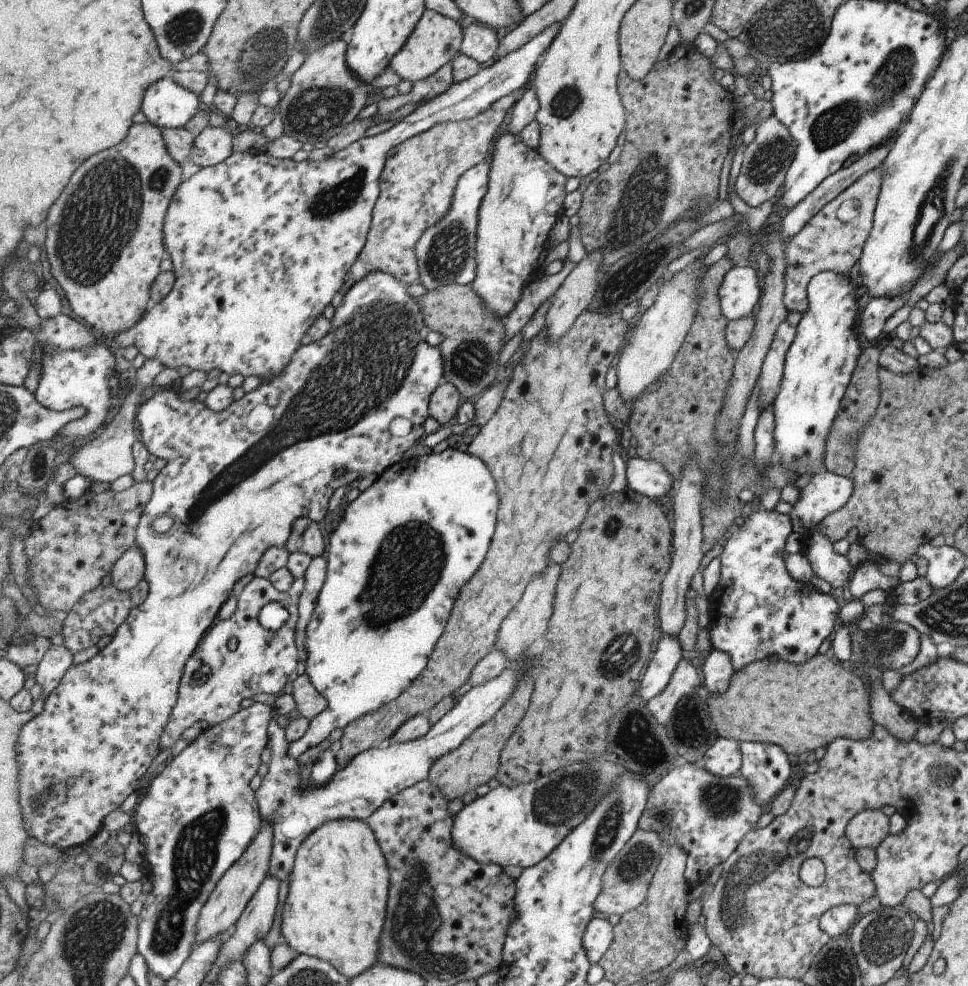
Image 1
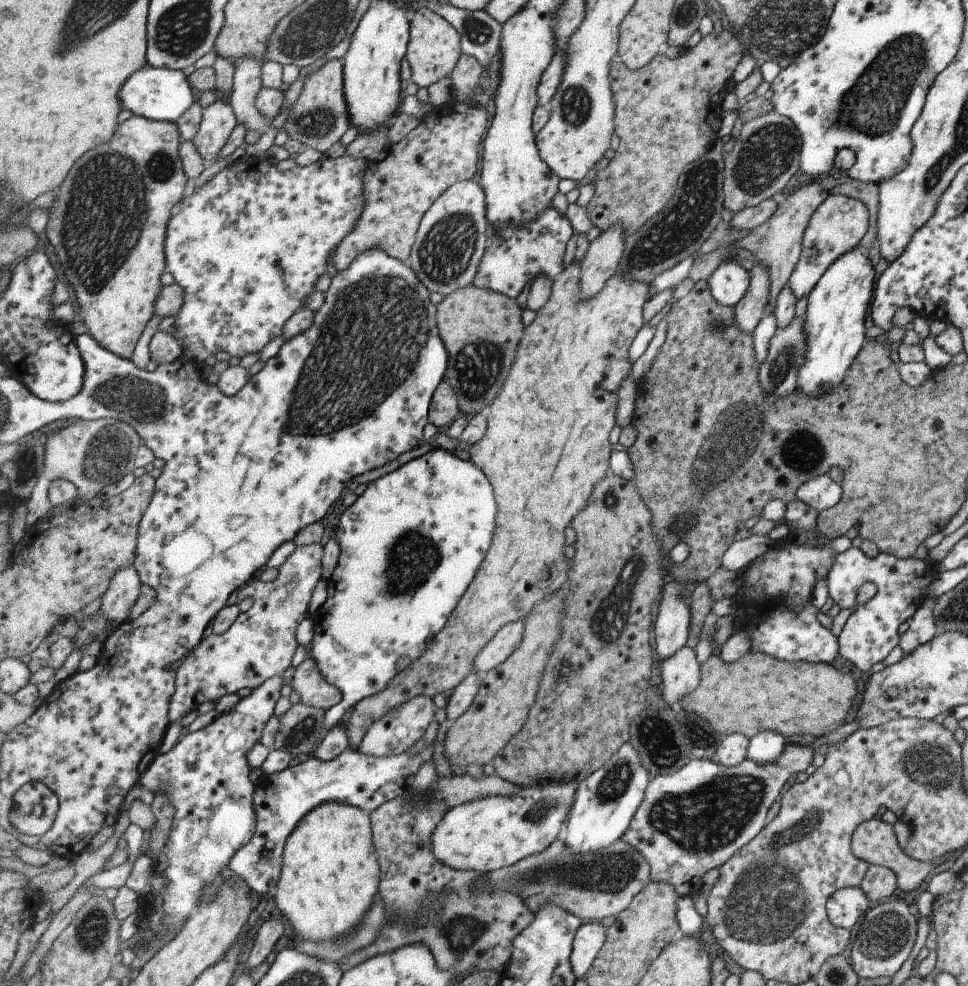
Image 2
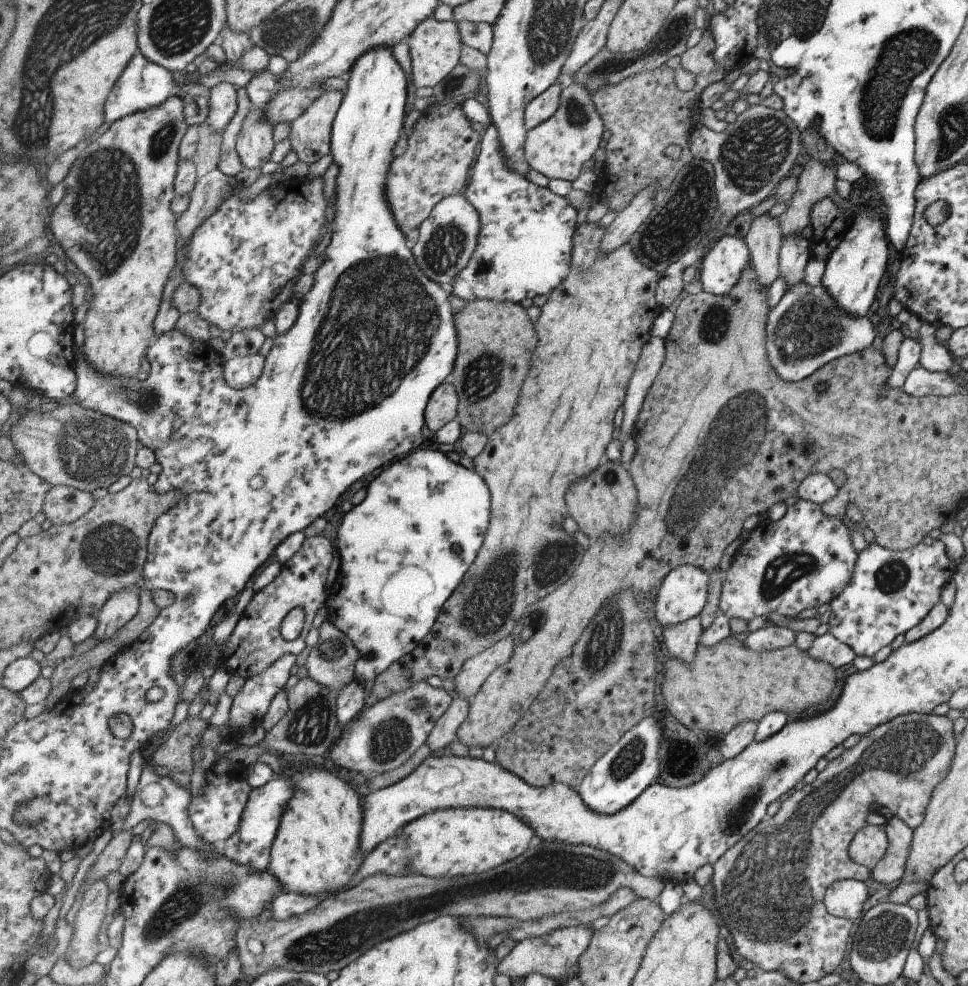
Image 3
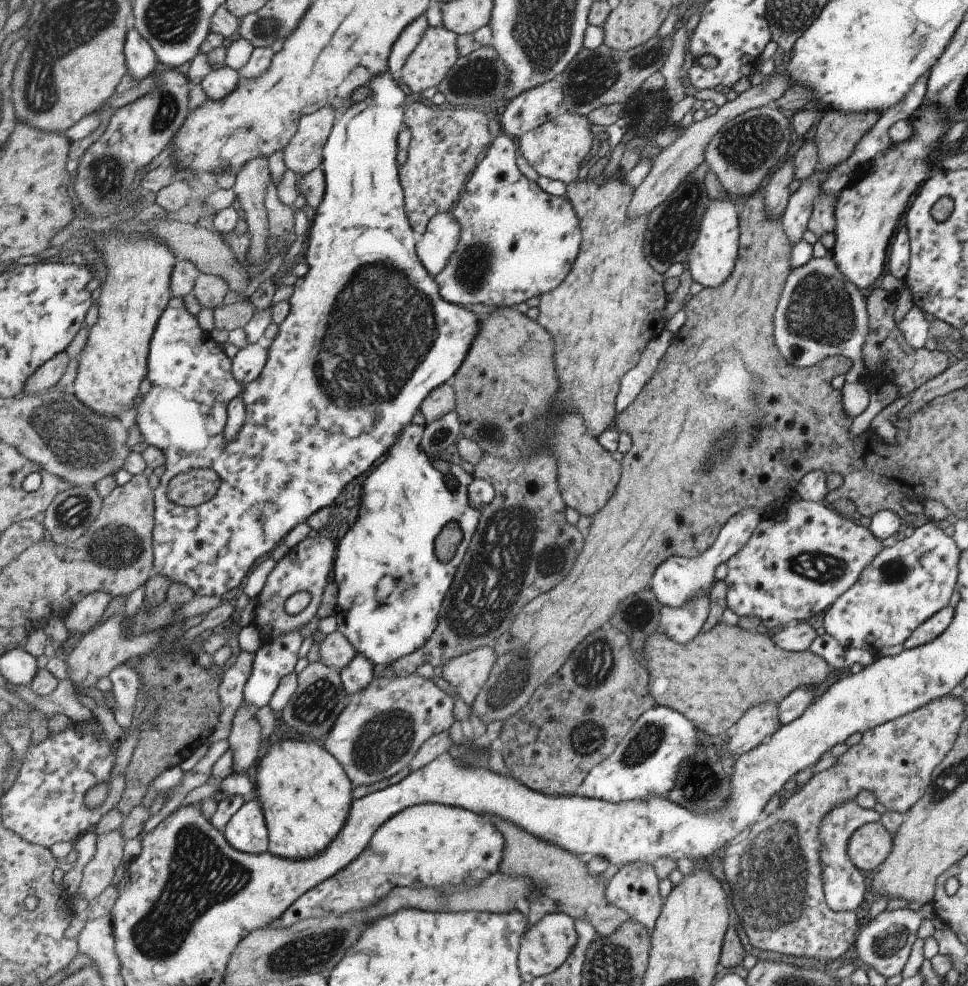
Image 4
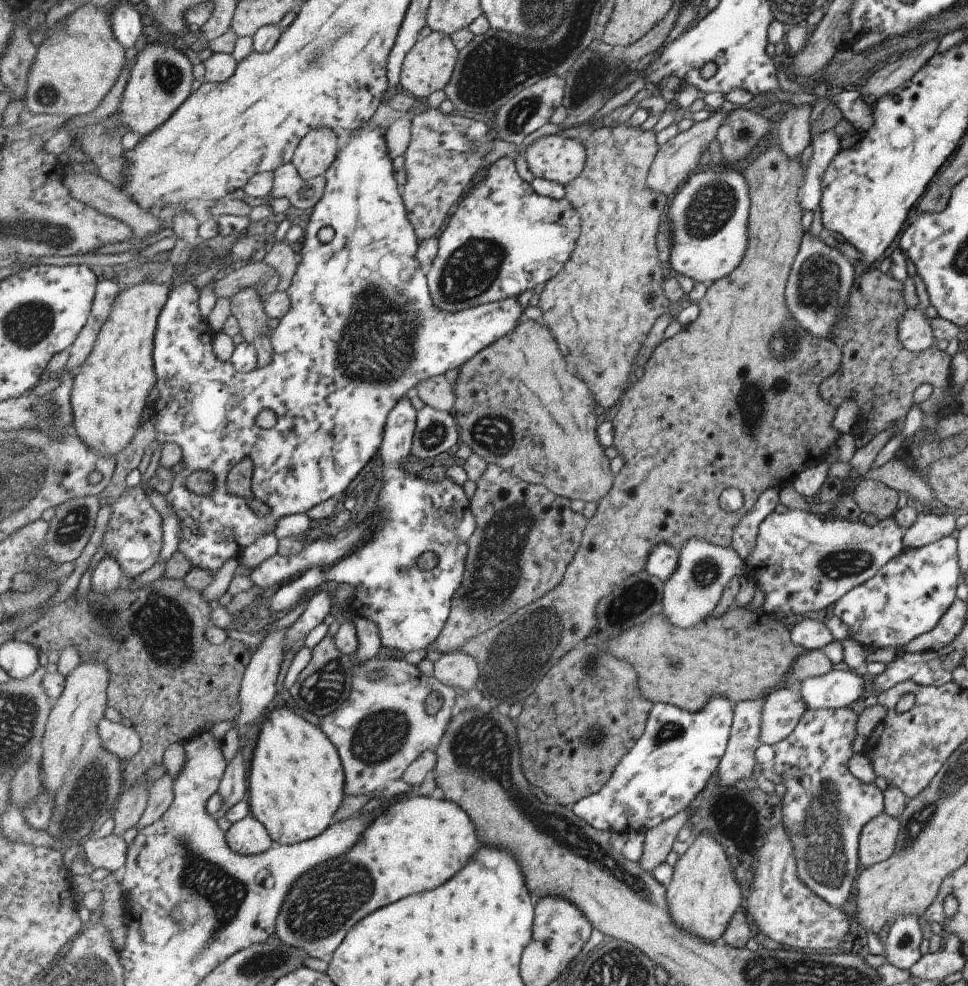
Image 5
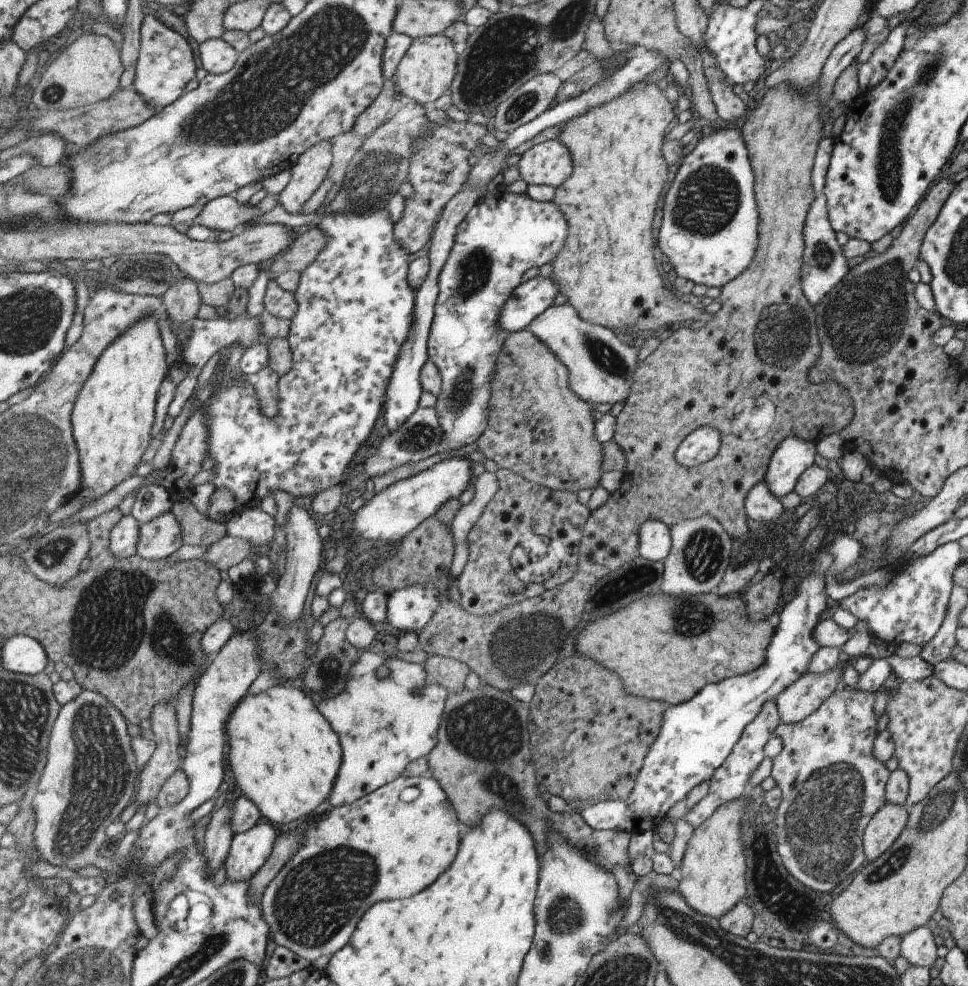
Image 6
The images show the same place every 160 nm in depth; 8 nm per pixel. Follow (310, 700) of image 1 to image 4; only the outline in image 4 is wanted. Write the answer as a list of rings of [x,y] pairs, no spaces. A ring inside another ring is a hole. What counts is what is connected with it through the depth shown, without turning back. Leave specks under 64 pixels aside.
[[[339,630],[322,637],[320,660],[327,666],[343,670],[356,656],[355,645]]]

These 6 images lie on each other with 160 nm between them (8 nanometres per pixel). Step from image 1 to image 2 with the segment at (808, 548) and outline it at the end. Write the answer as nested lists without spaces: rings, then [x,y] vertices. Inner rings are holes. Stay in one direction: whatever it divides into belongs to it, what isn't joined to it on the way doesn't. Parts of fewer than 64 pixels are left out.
[[[850,547],[844,552],[837,553],[829,573],[825,578],[827,583],[827,592],[829,602],[833,602],[840,609],[851,610],[853,612],[845,624],[841,628],[841,632],[837,638],[837,656],[851,664],[855,665],[861,672],[871,672],[873,664],[882,662],[887,654],[898,644],[899,632],[898,628],[905,620],[910,620],[915,613],[917,606],[925,599],[925,592],[927,586],[933,582],[933,578],[939,573],[938,565],[935,563],[928,563],[927,561],[917,560],[917,558],[895,558],[889,556],[888,553],[879,551],[875,558],[867,558],[859,548]],[[864,582],[870,582],[877,590],[876,595],[868,600],[864,605],[860,605],[861,601],[858,599],[858,594],[863,587]]]

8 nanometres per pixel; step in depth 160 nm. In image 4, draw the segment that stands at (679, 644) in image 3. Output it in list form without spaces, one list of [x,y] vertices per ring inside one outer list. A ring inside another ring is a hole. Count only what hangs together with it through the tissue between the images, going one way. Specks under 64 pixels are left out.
[[[708,594],[689,600],[681,608],[663,605],[661,608],[660,629],[667,633],[667,636],[677,644],[689,644],[703,630],[705,618],[709,611]]]

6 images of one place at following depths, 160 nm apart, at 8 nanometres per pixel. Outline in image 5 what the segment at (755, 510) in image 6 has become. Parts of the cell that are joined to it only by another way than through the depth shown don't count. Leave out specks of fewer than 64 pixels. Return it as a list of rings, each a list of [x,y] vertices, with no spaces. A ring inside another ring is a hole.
[[[787,509],[786,512],[777,513],[771,511],[758,524],[756,543],[751,554],[743,561],[746,568],[743,572],[754,580],[765,594],[765,600],[760,610],[781,619],[791,614],[807,614],[812,610],[830,608],[854,586],[860,585],[871,578],[879,568],[903,548],[902,538],[906,528],[899,526],[893,518],[893,513],[887,518],[877,521],[873,526],[867,526],[862,522],[843,519],[832,519],[827,516],[814,515],[805,511]]]

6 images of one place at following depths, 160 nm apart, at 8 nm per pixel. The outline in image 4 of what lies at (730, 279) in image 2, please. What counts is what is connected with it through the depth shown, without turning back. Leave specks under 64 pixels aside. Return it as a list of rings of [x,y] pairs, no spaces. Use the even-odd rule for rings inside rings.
[[[727,197],[708,199],[699,234],[688,256],[688,268],[692,280],[704,287],[719,287],[733,270],[738,251],[738,213]]]

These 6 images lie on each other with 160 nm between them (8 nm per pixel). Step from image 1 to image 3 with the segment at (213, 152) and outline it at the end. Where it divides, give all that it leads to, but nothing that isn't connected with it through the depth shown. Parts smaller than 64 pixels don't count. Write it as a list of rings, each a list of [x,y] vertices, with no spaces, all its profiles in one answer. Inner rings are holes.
[[[221,83],[211,89],[209,118],[205,124],[214,131],[225,128],[237,112],[238,88],[233,84]]]

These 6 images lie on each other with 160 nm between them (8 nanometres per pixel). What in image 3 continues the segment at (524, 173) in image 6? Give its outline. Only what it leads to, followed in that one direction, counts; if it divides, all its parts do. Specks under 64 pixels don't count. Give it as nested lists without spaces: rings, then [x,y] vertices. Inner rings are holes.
[[[585,82],[563,88],[557,112],[540,126],[529,130],[525,152],[532,169],[550,180],[564,179],[570,182],[583,174],[585,162],[595,156],[606,129],[604,117],[591,96]]]

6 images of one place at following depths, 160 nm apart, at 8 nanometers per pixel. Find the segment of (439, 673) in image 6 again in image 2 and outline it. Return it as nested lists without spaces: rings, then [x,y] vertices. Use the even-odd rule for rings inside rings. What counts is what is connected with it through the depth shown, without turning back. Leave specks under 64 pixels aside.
[[[526,618],[507,624],[497,632],[495,639],[477,656],[474,672],[486,675],[497,666],[501,666],[521,646],[526,632]]]

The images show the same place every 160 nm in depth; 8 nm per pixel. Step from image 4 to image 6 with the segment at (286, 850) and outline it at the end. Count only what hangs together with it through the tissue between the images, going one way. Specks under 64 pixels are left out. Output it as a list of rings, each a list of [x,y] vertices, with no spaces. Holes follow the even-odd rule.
[[[291,684],[275,685],[260,693],[248,693],[240,702],[237,703],[236,710],[232,712],[231,718],[227,724],[228,738],[228,764],[238,786],[244,791],[257,806],[261,809],[263,818],[267,818],[271,824],[281,824],[287,826],[291,822],[297,822],[301,818],[311,818],[317,810],[328,805],[328,796],[332,794],[333,787],[336,786],[336,780],[339,778],[341,763],[343,762],[343,748],[339,734],[333,730],[332,724],[325,718],[318,706],[315,706],[313,698],[305,688]]]

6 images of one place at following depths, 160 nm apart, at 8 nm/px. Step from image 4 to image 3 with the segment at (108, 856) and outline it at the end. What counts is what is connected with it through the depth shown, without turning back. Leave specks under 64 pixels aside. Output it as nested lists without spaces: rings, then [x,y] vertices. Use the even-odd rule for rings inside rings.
[[[103,878],[95,886],[91,886],[82,898],[81,907],[73,923],[75,932],[66,957],[66,962],[72,969],[79,970],[95,963],[95,956],[104,950],[97,937],[103,919],[109,915],[107,914],[109,892],[109,886]]]

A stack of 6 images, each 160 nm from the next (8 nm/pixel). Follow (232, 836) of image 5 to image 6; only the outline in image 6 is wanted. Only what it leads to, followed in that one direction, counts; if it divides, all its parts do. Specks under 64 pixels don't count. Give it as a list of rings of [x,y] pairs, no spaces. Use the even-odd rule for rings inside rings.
[[[262,822],[249,832],[236,835],[224,864],[228,880],[250,881],[269,860],[277,839],[272,825]]]

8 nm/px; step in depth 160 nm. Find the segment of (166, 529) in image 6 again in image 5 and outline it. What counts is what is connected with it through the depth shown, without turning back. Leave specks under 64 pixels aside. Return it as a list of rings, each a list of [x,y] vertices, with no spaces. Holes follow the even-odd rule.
[[[138,486],[127,488],[112,506],[112,511],[101,546],[105,555],[113,555],[119,559],[125,578],[134,579],[153,568],[159,560],[163,548],[163,520],[161,514],[153,508],[146,490]]]

